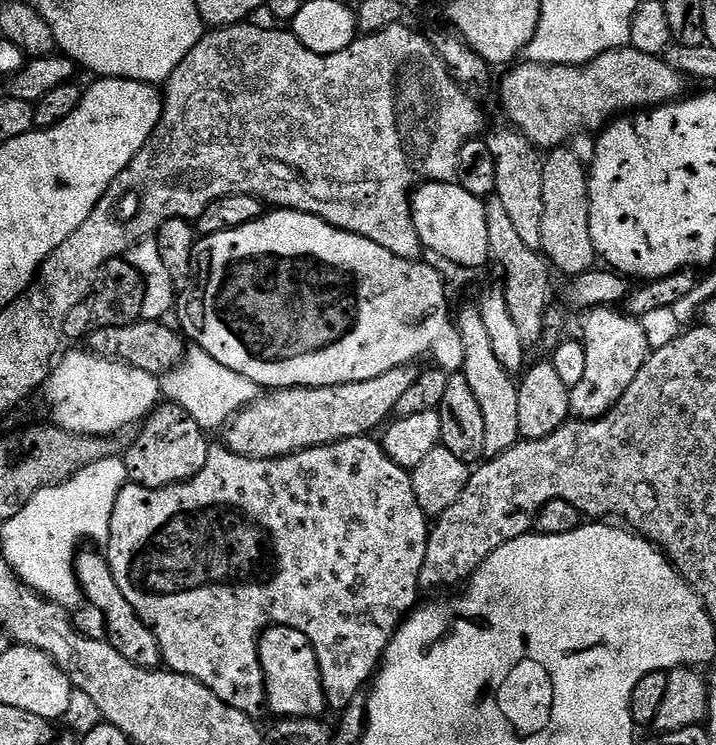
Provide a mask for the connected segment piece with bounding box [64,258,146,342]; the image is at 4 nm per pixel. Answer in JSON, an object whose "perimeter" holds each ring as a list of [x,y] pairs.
{"perimeter":[[[117,258],[106,262],[106,266],[100,271],[100,277],[86,298],[66,314],[64,323],[64,340],[87,341],[90,334],[94,334],[103,328],[121,328],[137,323],[142,317],[142,298],[146,298],[144,279],[130,266],[126,258]]]}

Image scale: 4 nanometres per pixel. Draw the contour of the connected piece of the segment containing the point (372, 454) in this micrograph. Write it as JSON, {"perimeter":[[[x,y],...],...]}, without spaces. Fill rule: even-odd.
{"perimeter":[[[371,435],[355,436],[349,440],[340,440],[337,444],[323,444],[317,448],[307,448],[295,452],[292,456],[279,456],[273,460],[246,458],[234,454],[227,446],[209,447],[206,466],[182,484],[166,488],[147,488],[127,483],[114,502],[114,514],[110,518],[110,538],[106,542],[108,565],[118,582],[118,590],[126,594],[126,602],[134,606],[138,618],[158,638],[160,658],[163,667],[169,672],[194,678],[206,686],[226,706],[234,706],[242,714],[253,718],[265,715],[268,699],[262,678],[262,666],[258,658],[260,635],[273,624],[290,626],[302,630],[314,646],[320,663],[322,686],[328,699],[328,708],[336,714],[344,714],[356,700],[356,695],[375,677],[380,661],[396,629],[404,623],[406,617],[417,607],[416,595],[422,592],[420,571],[426,558],[426,546],[430,531],[429,517],[424,515],[418,498],[414,498],[414,486],[409,469],[398,466],[384,453],[379,443],[372,441]]]}

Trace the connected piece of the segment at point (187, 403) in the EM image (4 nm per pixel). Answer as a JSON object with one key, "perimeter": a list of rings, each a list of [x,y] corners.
{"perimeter":[[[195,346],[185,351],[183,360],[176,368],[164,373],[160,380],[160,390],[165,401],[180,405],[205,430],[223,429],[237,412],[258,398],[258,386],[253,380],[234,370],[226,370],[222,362],[214,362],[206,350]]]}

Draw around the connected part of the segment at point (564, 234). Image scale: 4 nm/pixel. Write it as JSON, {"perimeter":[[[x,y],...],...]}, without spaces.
{"perimeter":[[[561,146],[551,149],[544,156],[544,177],[542,178],[542,246],[539,251],[542,253],[545,260],[553,269],[556,268],[560,272],[565,272],[565,277],[571,278],[574,276],[581,276],[584,272],[593,271],[597,267],[598,257],[596,254],[596,247],[594,246],[594,238],[590,238],[590,198],[588,197],[588,174],[586,171],[586,164],[579,160],[574,153],[571,152],[571,147]]]}

